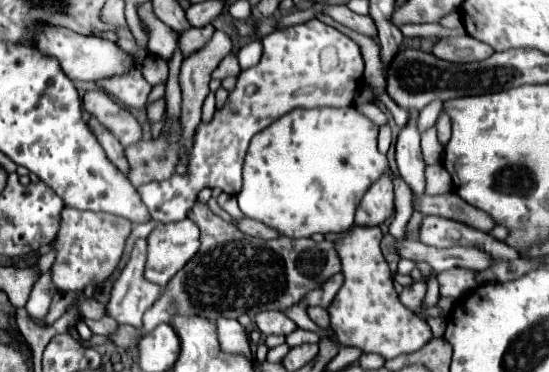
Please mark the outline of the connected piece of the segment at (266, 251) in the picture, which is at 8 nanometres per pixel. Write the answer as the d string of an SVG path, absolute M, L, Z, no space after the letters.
M200 203L190 209L188 217L200 227L200 251L176 273L176 277L170 279L158 301L144 313L140 331L129 331L127 325L120 325L118 331L110 336L118 347L127 350L137 346L144 336L156 329L156 325L170 321L174 313L198 313L210 319L236 317L236 305L244 307L250 317L260 311L284 313L298 305L306 293L318 289L332 275L340 273L342 265L334 253L332 241L316 243L312 239L288 237L266 241L250 237Z

